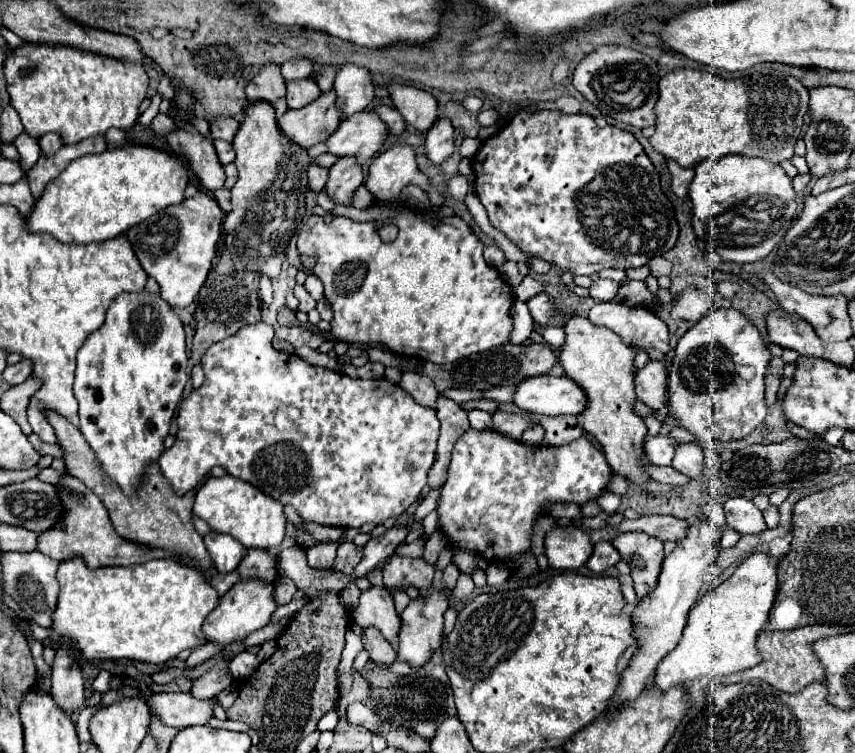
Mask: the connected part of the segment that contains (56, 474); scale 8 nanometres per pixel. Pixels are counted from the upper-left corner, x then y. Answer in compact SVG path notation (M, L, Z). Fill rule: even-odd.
M48 467L48 469L42 469L42 473L39 473L37 478L48 481L52 485L58 485L64 479L64 475L66 475L66 471L56 471L56 469Z

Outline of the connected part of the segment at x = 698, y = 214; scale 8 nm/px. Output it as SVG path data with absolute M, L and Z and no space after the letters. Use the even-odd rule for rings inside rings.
M726 155L720 159L704 159L694 167L696 175L692 179L692 185L688 187L688 199L692 201L692 227L696 237L700 237L706 245L706 251L712 251L720 255L724 261L734 263L752 263L764 259L786 235L786 231L792 227L794 213L796 213L796 193L792 189L790 177L784 173L780 165L774 165L764 159L750 159L744 155ZM744 219L750 221L750 229L754 233L742 233L744 231Z

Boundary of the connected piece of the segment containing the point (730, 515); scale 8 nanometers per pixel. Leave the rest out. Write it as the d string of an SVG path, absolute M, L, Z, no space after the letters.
M734 497L724 503L726 511L726 525L732 527L740 535L748 533L760 533L766 529L766 521L762 517L762 511L744 497Z

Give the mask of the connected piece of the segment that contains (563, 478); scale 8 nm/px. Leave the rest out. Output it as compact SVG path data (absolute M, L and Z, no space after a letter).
M468 429L452 450L448 478L438 501L440 529L448 535L452 547L480 553L488 561L504 563L510 557L520 557L522 565L512 571L512 577L520 579L536 569L536 557L530 553L530 531L534 519L542 515L544 505L556 501L582 505L588 499L596 499L606 489L610 477L612 469L604 457L604 451L598 451L586 437L562 447L532 447L496 431Z

